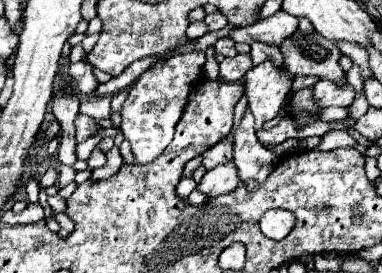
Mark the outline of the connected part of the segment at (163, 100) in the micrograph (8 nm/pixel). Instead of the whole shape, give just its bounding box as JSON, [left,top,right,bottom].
[120,53,204,165]

